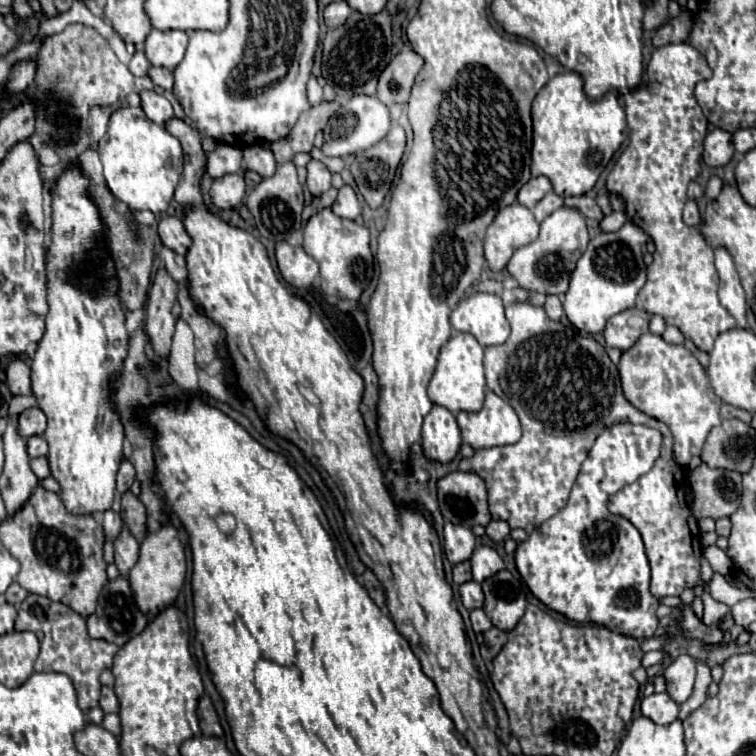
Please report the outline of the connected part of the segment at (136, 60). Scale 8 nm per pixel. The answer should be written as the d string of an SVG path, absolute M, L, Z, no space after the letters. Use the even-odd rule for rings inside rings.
M137 52L135 56L133 56L133 60L129 62L129 70L135 74L135 76L147 76L147 70L149 70L149 60L145 58L145 54L143 52Z

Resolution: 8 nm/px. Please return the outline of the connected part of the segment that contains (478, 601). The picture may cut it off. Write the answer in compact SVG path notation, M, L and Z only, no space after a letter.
M465 582L459 586L459 594L461 594L461 600L463 600L463 606L467 610L475 610L475 608L481 608L483 606L483 590L481 590L481 584L477 582Z

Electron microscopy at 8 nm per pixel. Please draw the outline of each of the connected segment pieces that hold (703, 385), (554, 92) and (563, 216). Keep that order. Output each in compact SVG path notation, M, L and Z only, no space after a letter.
M651 332L643 334L629 350L623 352L617 368L625 398L637 410L669 426L675 440L675 460L677 464L687 466L693 456L701 454L709 430L721 424L721 400L713 392L705 368L683 344L669 344Z
M561 72L553 76L535 96L531 104L533 116L533 148L531 174L547 176L555 194L583 196L589 192L611 156L627 138L625 110L613 92L599 100L589 100L583 92L583 78L577 72Z
M563 206L541 222L541 232L535 242L515 250L515 254L507 264L507 270L517 280L517 284L525 290L557 294L557 296L565 294L569 288L569 278L575 268L575 262L585 252L587 242L589 242L589 234L587 234L585 218L577 208Z

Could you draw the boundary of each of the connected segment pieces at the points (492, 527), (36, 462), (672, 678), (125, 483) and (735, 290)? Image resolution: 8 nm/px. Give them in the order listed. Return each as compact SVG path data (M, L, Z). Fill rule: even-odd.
M493 520L491 524L485 526L485 532L487 532L487 536L489 536L493 542L503 542L503 540L509 536L511 528L509 528L509 524L503 522L503 520Z
M33 458L31 460L31 470L33 470L33 474L37 476L37 478L47 478L51 472L49 472L49 462L47 462L47 458Z
M681 654L675 658L663 672L665 684L667 684L667 694L677 702L683 704L691 692L693 692L693 682L695 682L695 662L691 656Z
M123 460L117 470L117 490L123 494L129 490L129 486L135 482L135 468L131 462Z
M725 248L715 250L715 268L719 272L719 300L737 320L737 326L747 328L745 320L745 292L739 282L739 274L735 270L733 258Z

